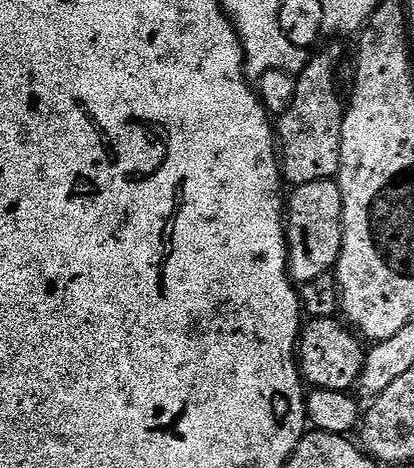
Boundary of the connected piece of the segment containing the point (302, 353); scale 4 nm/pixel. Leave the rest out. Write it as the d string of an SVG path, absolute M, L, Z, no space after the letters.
M331 315L314 316L300 328L297 344L298 370L304 382L311 383L309 385L314 388L348 392L349 386L352 383L354 385L360 376L366 352L361 349L362 340L348 326L341 327L342 320L337 319L331 318Z

